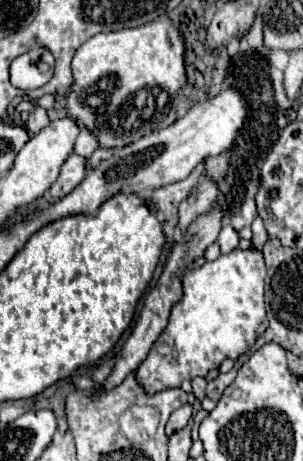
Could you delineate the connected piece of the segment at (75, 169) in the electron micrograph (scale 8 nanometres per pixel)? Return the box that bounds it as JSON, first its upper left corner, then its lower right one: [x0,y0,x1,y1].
[49,154,87,200]

